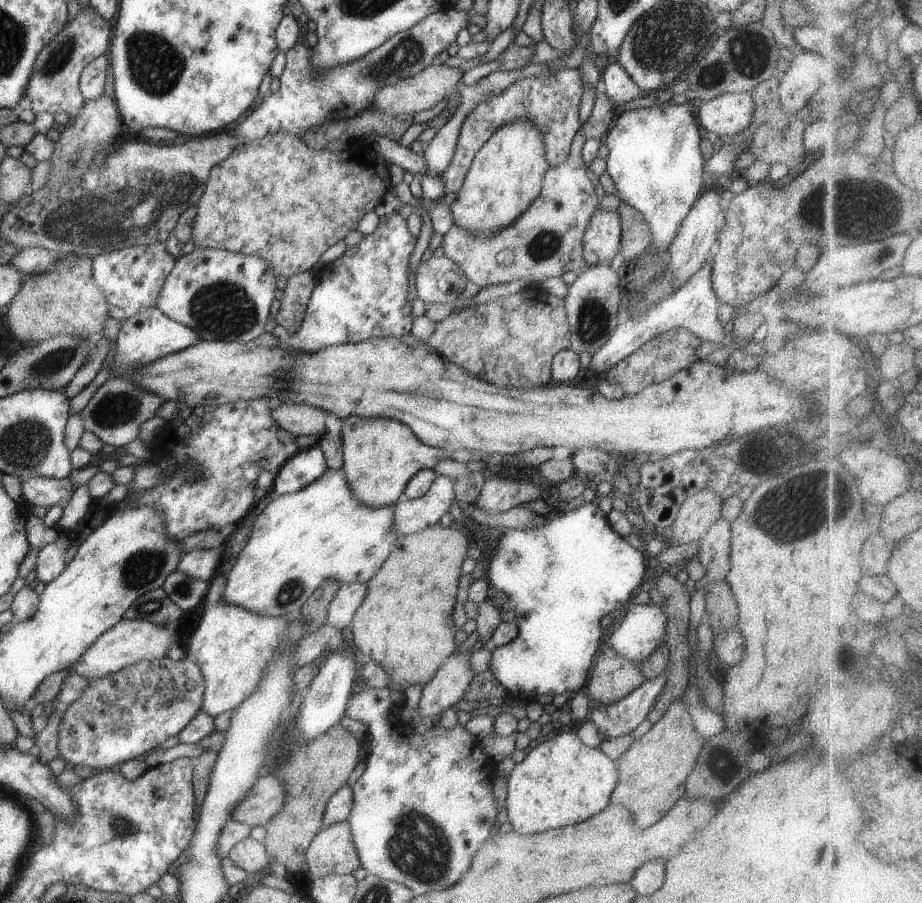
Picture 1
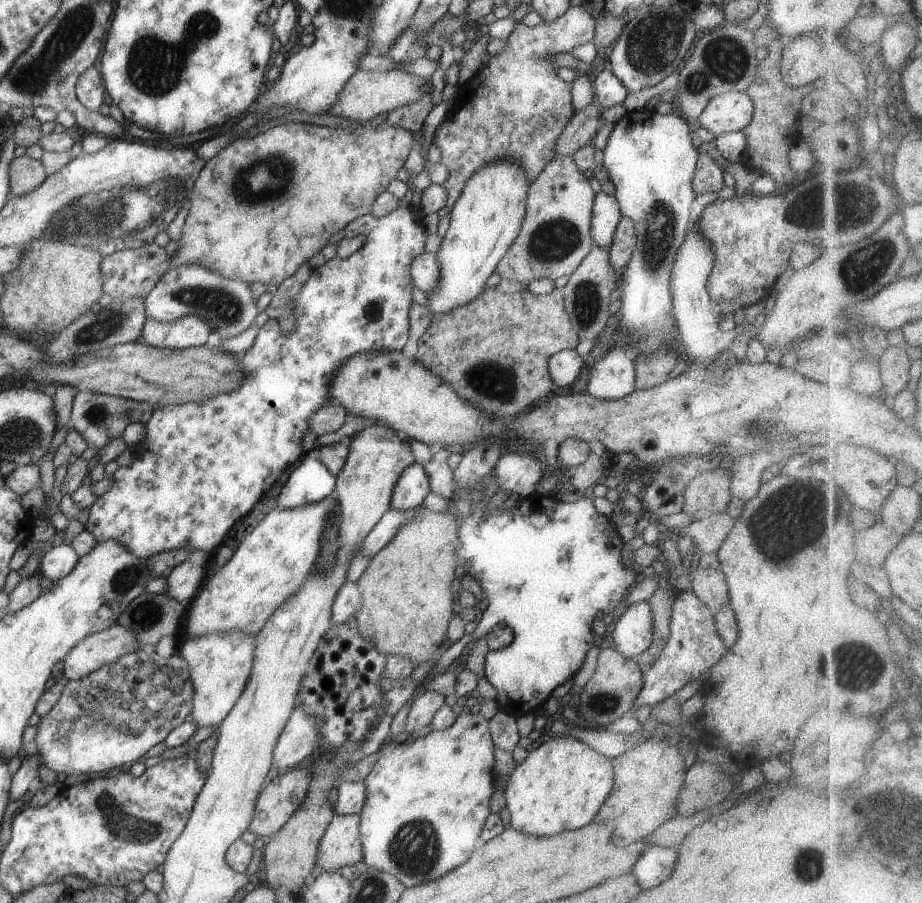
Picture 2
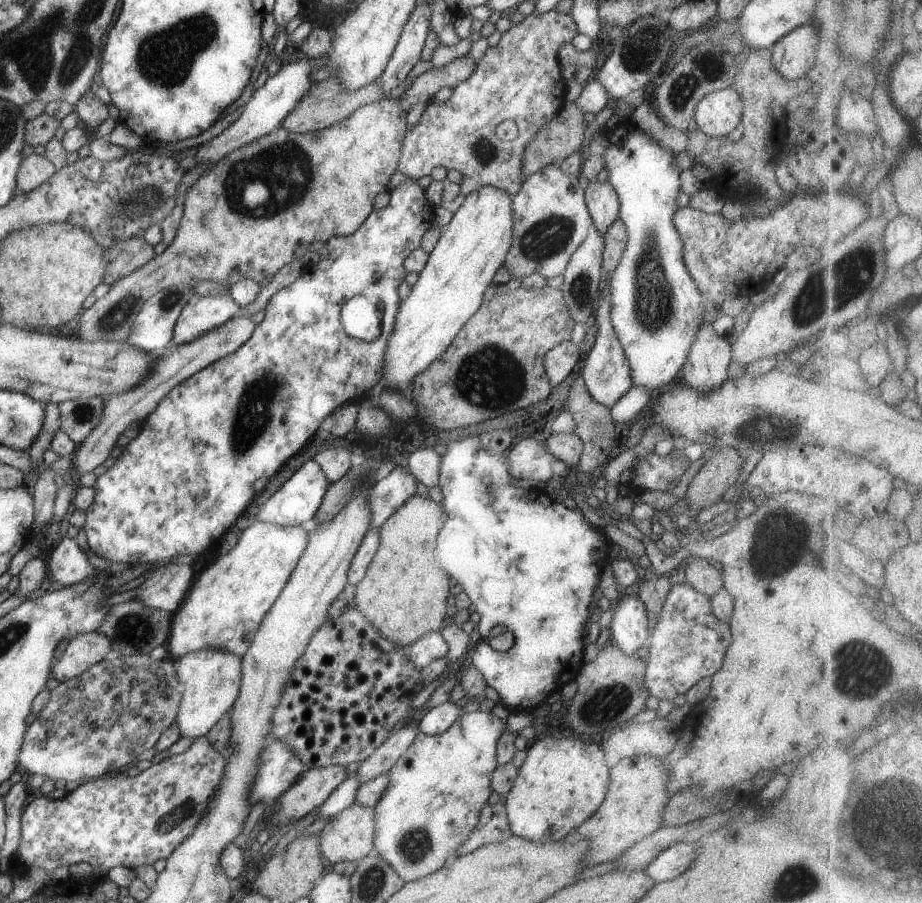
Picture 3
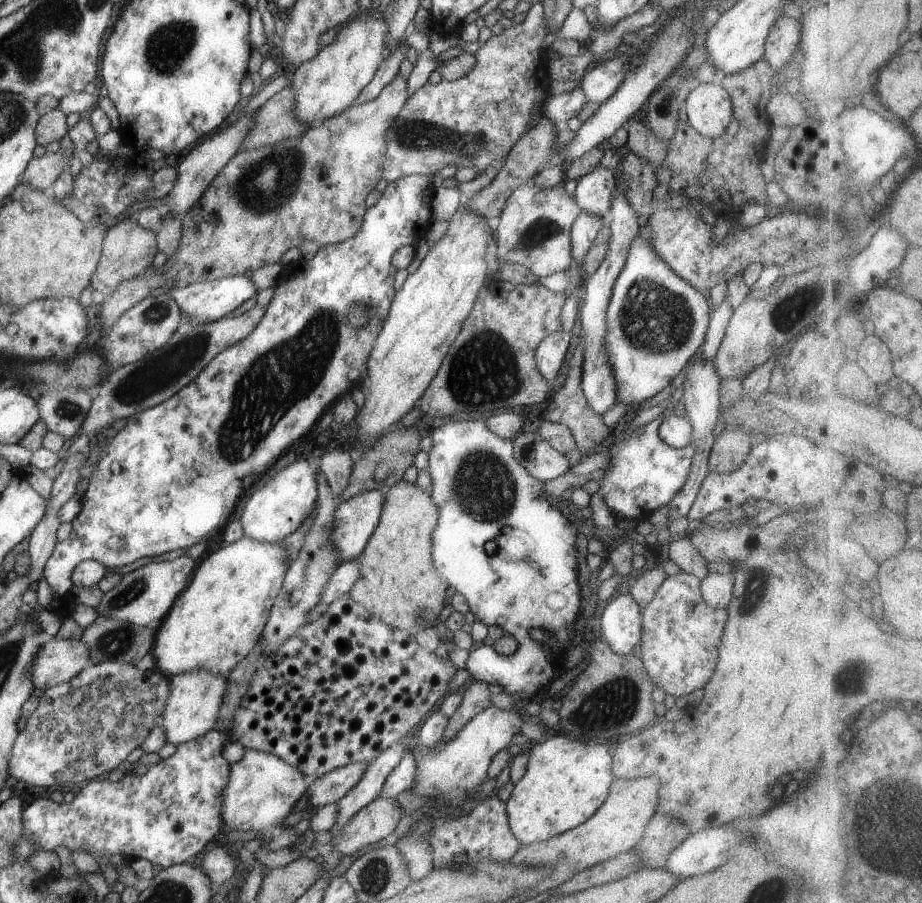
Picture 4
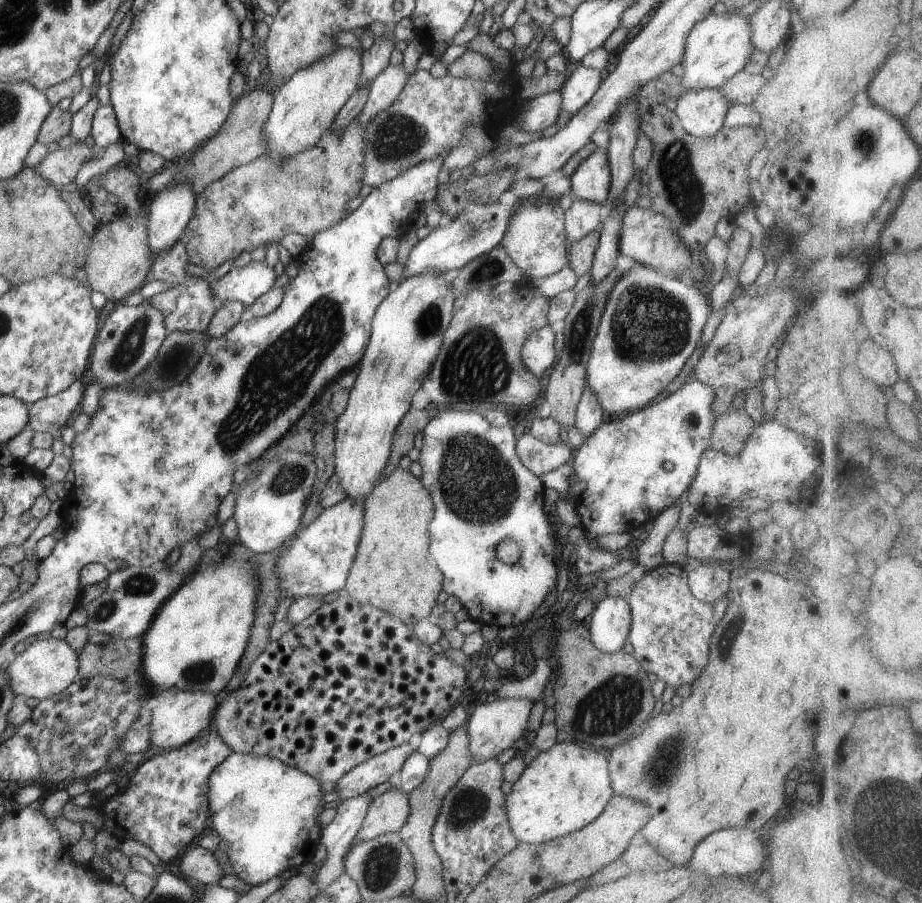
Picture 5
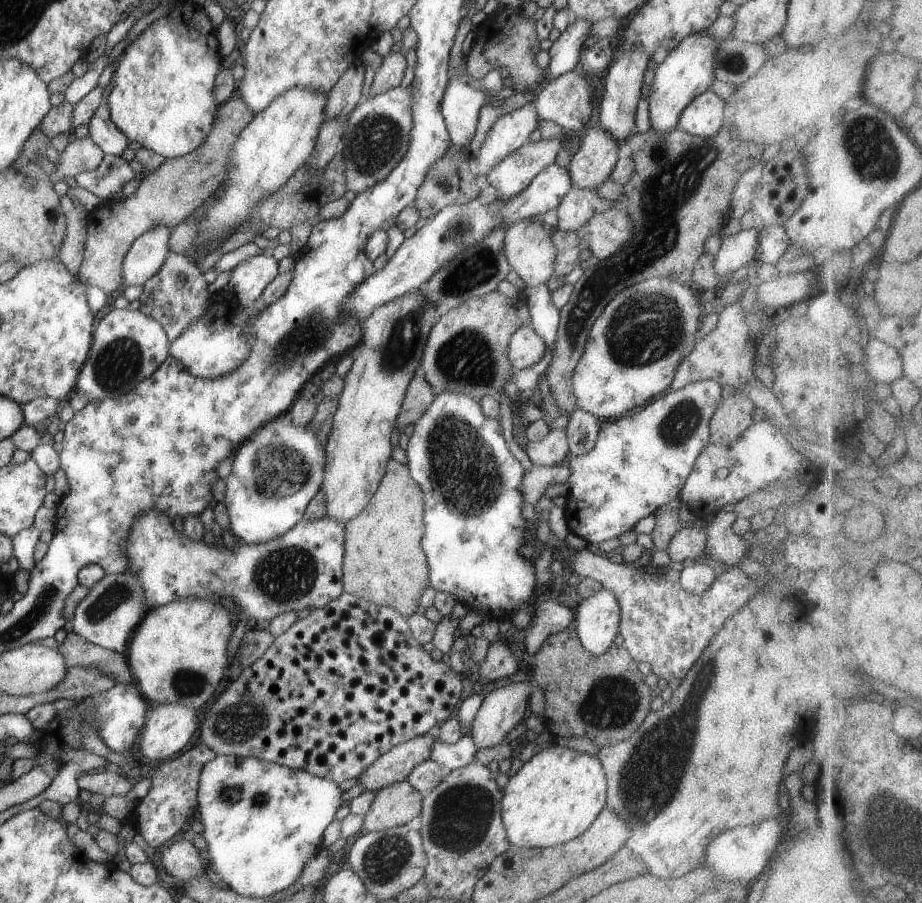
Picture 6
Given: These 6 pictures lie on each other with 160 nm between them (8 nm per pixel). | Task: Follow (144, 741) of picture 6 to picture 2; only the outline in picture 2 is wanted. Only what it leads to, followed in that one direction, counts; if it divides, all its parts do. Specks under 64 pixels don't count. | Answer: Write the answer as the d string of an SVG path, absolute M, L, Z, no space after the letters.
M228 631L184 640L178 653L189 664L195 692L190 718L199 728L219 725L238 702L251 675L257 645L255 636L242 631Z

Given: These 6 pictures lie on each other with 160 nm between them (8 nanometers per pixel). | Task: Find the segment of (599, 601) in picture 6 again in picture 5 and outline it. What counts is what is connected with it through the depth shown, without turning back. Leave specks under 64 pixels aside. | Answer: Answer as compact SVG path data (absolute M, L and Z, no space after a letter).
M608 596L598 602L590 618L591 640L602 652L623 650L631 627L631 608L626 599Z

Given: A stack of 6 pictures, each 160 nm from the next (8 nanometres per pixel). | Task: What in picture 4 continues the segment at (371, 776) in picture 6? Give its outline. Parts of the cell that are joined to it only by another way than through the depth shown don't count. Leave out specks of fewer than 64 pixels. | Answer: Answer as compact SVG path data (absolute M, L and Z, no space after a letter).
M367 762L350 763L313 779L307 790L307 808L315 810L337 803L360 780L368 765Z

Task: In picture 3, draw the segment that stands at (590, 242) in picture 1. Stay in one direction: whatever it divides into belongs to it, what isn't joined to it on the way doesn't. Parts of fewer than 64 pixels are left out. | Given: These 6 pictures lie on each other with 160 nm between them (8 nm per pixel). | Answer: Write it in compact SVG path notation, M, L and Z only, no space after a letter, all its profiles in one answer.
M590 181L585 189L585 199L590 216L593 220L593 230L604 235L619 219L619 196L609 183Z

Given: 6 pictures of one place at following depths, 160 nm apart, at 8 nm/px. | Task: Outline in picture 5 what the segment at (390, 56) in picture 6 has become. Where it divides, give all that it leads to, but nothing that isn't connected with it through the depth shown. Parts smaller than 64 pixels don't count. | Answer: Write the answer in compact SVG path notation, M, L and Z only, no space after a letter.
M388 65L371 82L369 97L362 112L338 136L331 129L325 130L314 146L298 151L298 154L282 160L264 154L205 186L195 200L195 215L179 238L186 247L189 264L213 270L226 260L237 259L244 251L250 254L258 246L280 244L286 234L296 232L306 237L314 236L342 222L350 214L349 202L359 195L363 185L366 144L364 127L378 113L392 106L406 86L408 77L402 66Z

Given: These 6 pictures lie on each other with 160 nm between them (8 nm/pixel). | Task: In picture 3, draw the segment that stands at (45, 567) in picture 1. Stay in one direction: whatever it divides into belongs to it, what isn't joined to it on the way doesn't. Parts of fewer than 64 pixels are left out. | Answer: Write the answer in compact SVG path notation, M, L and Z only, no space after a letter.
M63 534L63 540L50 552L45 561L53 581L62 586L70 586L83 581L86 577L101 577L106 572L93 568L76 539Z

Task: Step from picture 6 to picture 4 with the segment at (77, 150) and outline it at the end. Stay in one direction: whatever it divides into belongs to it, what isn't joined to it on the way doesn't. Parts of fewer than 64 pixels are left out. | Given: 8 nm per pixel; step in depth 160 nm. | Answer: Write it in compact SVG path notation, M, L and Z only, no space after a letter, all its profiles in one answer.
M45 153L40 157L32 157L21 174L20 184L29 185L33 189L48 192L55 179L71 164L71 154Z

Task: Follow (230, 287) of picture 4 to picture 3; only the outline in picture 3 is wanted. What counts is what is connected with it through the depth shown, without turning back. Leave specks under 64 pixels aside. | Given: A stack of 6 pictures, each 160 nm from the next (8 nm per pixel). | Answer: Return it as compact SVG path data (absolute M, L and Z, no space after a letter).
M216 292L214 294L210 297L201 297L198 293L191 296L175 324L170 347L192 342L242 312L242 308L230 294L224 296L219 296Z

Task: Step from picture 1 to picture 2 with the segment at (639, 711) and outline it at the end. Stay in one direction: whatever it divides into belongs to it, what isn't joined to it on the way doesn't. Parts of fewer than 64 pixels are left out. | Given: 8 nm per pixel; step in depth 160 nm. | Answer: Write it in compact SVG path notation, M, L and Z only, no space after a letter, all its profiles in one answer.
M680 590L674 598L672 610L670 638L654 664L644 670L643 685L635 698L632 712L640 706L658 706L660 702L675 694L679 688L710 670L726 652L716 630L714 614L692 590Z

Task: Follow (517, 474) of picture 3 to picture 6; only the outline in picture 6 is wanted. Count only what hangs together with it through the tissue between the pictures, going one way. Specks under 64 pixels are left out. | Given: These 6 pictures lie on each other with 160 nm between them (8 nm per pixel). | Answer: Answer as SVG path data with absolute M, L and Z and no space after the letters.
M552 429L541 441L526 444L526 454L534 465L553 467L570 458L567 432Z

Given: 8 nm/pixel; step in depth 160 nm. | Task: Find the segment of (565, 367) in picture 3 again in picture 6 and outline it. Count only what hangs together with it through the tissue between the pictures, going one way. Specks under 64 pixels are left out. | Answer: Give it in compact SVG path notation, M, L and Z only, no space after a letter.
M520 327L509 342L509 359L513 370L534 366L545 355L547 344L542 337L531 327Z

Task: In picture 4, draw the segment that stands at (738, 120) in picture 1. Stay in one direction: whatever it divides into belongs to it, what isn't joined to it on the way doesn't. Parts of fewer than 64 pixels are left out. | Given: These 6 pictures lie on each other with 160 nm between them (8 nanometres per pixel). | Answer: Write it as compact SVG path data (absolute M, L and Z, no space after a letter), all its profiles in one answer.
M698 83L685 102L689 123L707 137L727 132L733 120L732 101L728 91L718 83Z

